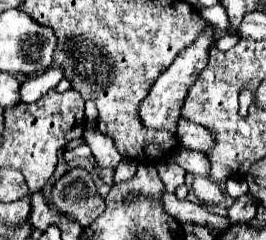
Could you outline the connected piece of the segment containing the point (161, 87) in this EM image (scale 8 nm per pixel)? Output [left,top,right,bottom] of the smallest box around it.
[140,27,214,133]

